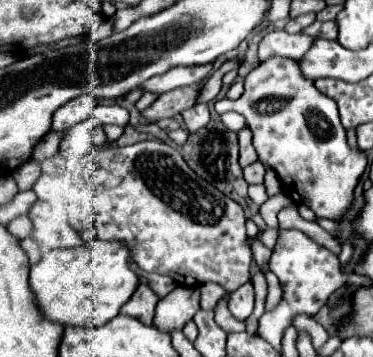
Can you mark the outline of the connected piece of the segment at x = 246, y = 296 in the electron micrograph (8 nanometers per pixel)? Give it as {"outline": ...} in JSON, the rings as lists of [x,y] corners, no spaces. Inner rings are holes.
{"outline":[[[246,282],[242,288],[234,290],[234,296],[228,300],[228,310],[236,320],[246,320],[254,310],[254,288]]]}

